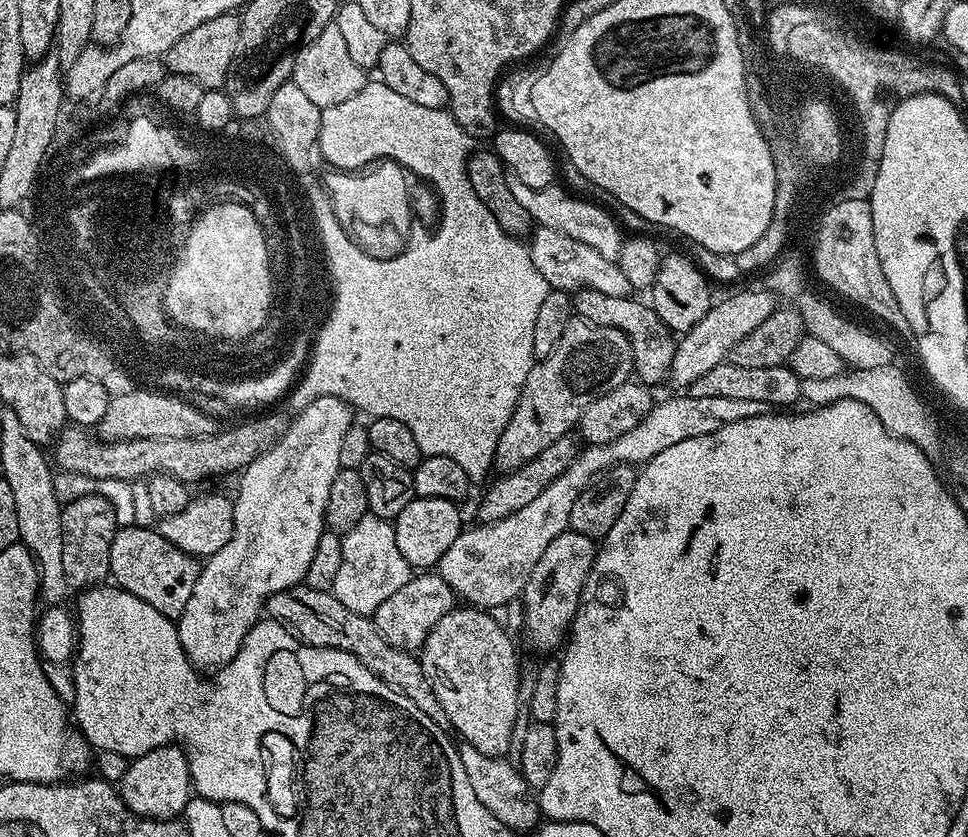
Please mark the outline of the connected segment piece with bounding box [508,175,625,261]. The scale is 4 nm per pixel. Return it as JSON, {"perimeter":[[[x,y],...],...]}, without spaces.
{"perimeter":[[[509,175],[508,181],[514,198],[518,198],[518,203],[526,210],[526,214],[532,216],[537,225],[550,227],[558,234],[570,235],[570,237],[578,239],[579,242],[584,242],[586,245],[592,246],[594,250],[598,250],[603,258],[619,261],[625,237],[620,236],[622,228],[613,213],[611,216],[606,209],[591,204],[593,202],[591,199],[581,198],[564,186],[531,188],[530,186],[522,186],[522,182],[518,182],[518,178],[511,175]]]}

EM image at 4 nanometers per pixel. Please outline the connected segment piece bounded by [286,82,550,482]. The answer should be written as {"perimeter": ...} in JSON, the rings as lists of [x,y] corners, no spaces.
{"perimeter":[[[379,82],[365,83],[364,89],[354,98],[346,98],[346,102],[338,102],[338,106],[330,106],[323,109],[320,114],[320,135],[324,137],[323,147],[330,150],[328,157],[334,162],[334,166],[347,174],[357,170],[367,169],[379,161],[392,161],[403,168],[403,177],[411,181],[417,176],[417,181],[423,182],[438,191],[442,201],[442,222],[440,232],[433,238],[421,235],[413,239],[417,248],[405,256],[382,256],[382,250],[376,254],[368,254],[362,250],[352,238],[350,238],[350,222],[341,228],[324,228],[324,240],[328,240],[328,252],[332,252],[332,268],[336,268],[336,284],[340,284],[340,304],[336,304],[336,316],[332,316],[332,324],[324,328],[324,336],[320,337],[320,348],[314,344],[311,349],[310,359],[299,377],[298,383],[291,389],[286,403],[292,410],[299,410],[310,406],[320,396],[337,396],[347,400],[353,409],[369,412],[369,417],[385,416],[386,418],[398,418],[407,426],[418,446],[425,456],[445,456],[454,458],[462,470],[466,470],[469,481],[487,481],[488,471],[493,471],[496,463],[496,447],[498,438],[502,438],[502,430],[506,430],[506,422],[510,422],[510,414],[514,414],[514,406],[520,397],[522,386],[526,382],[526,374],[530,374],[533,363],[536,360],[534,354],[534,322],[538,315],[538,306],[542,306],[546,294],[550,290],[546,278],[538,272],[534,262],[531,261],[529,249],[519,239],[508,236],[498,226],[498,218],[482,206],[482,198],[474,194],[474,186],[470,186],[468,177],[468,157],[474,151],[473,137],[469,136],[462,126],[453,118],[451,111],[444,108],[427,108],[410,102],[410,98],[402,98],[402,94],[394,94],[385,84]]]}

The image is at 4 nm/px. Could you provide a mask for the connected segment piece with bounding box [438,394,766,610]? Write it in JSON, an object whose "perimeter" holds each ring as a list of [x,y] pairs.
{"perimeter":[[[672,394],[669,400],[653,403],[652,409],[634,426],[634,430],[626,430],[622,438],[614,438],[614,442],[590,444],[581,447],[576,453],[574,462],[538,498],[532,499],[522,510],[510,514],[510,518],[502,518],[493,524],[481,523],[480,528],[465,527],[454,538],[450,550],[442,554],[438,565],[438,574],[452,587],[453,593],[460,596],[465,605],[485,610],[497,610],[503,604],[519,597],[524,591],[526,582],[530,582],[530,574],[534,566],[538,566],[538,558],[542,558],[546,546],[558,538],[558,534],[569,531],[570,510],[574,510],[574,502],[592,481],[616,464],[643,466],[650,458],[662,454],[670,446],[678,442],[686,442],[686,438],[702,438],[702,434],[714,434],[714,430],[722,430],[722,426],[730,426],[730,422],[742,422],[746,418],[760,416],[766,411],[762,402],[750,402],[743,398],[694,398],[687,394]]]}

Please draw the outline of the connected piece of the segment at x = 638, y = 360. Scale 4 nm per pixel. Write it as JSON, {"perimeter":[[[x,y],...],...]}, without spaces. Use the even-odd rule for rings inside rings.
{"perimeter":[[[582,288],[572,296],[572,306],[579,319],[588,320],[598,326],[617,328],[627,334],[628,341],[632,344],[634,376],[639,383],[645,386],[665,383],[674,362],[677,337],[660,321],[658,314],[650,306],[640,309],[631,302],[629,297],[614,298],[588,288]]]}

